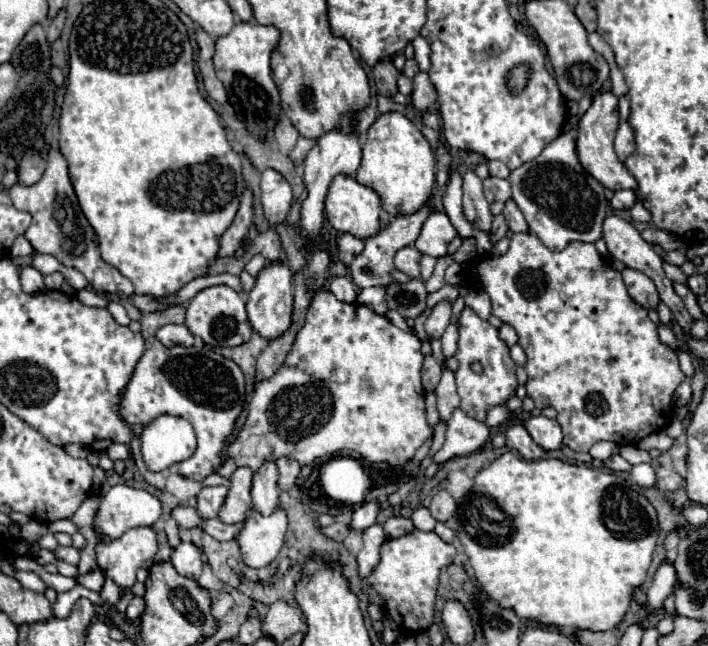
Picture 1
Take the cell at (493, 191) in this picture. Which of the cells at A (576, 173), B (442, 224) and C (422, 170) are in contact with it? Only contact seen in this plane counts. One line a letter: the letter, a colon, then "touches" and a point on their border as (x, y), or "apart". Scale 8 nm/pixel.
A: touches (510, 188)
B: apart
C: apart

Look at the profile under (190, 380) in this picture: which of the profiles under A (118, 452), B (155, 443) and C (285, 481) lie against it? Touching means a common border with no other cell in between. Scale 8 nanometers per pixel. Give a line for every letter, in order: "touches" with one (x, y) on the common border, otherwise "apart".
A: touches (130, 452)
B: touches (172, 463)
C: apart

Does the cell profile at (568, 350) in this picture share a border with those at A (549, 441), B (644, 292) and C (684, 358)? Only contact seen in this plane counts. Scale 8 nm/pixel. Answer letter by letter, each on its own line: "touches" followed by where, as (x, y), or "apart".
A: touches (561, 431)
B: touches (629, 294)
C: touches (679, 365)

